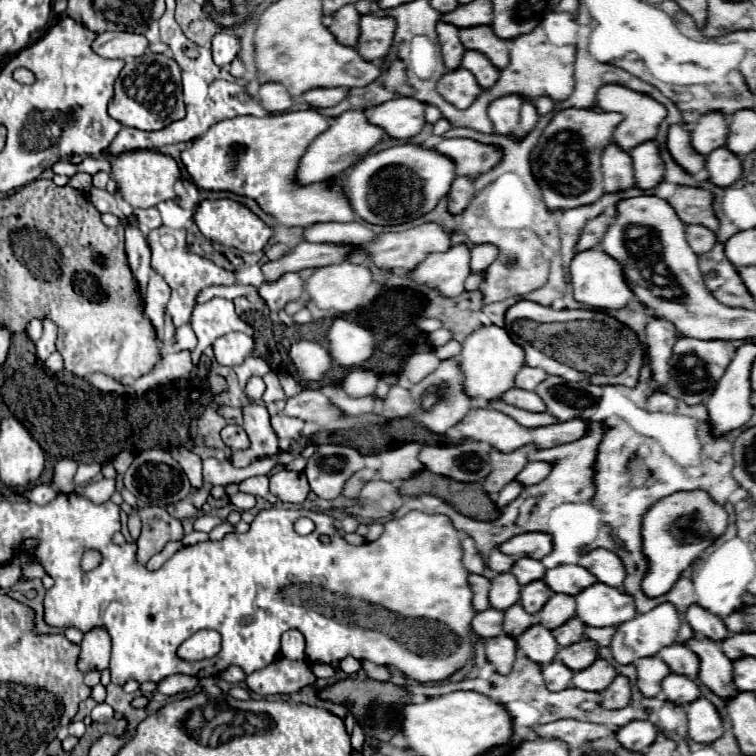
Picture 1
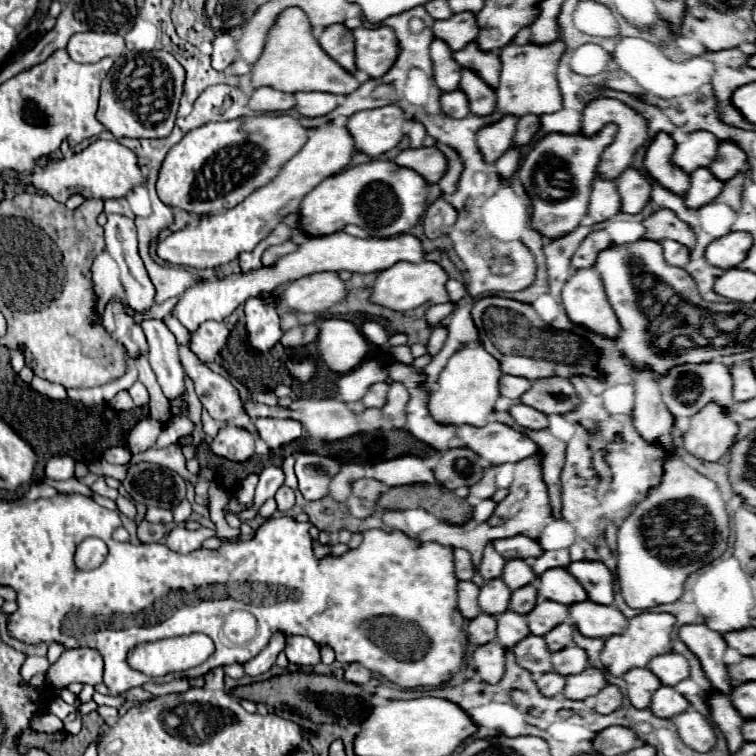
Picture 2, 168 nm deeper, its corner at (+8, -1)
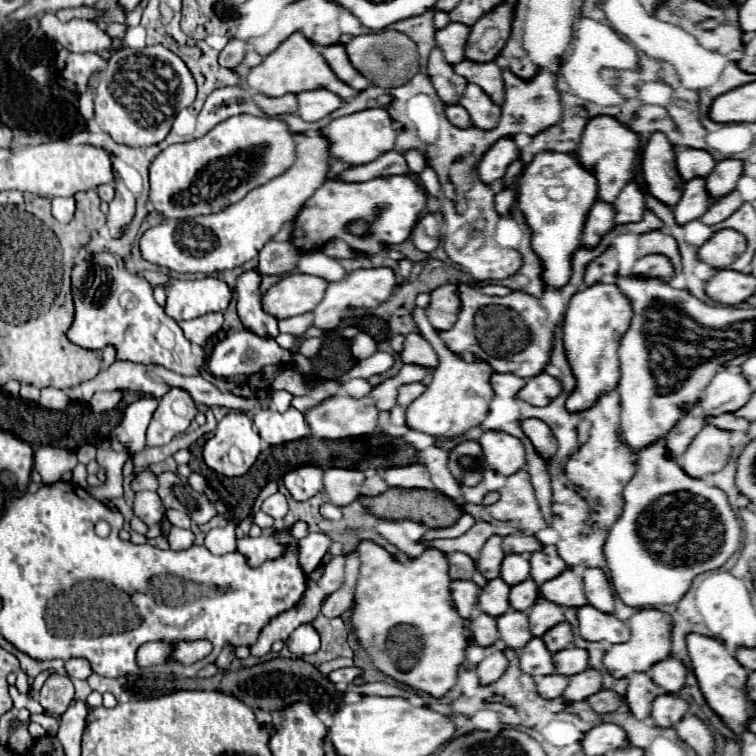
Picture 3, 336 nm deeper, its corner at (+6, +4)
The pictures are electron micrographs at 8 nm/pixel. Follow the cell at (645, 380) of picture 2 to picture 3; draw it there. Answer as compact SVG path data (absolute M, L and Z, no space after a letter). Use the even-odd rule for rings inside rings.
M664 439L640 451L636 475L624 489L624 507L616 523L610 527L604 557L610 569L610 581L618 597L638 609L658 607L664 603L678 603L690 589L694 577L722 567L740 547L740 523L728 503L728 497L710 487L706 481L688 477L676 459L668 457Z

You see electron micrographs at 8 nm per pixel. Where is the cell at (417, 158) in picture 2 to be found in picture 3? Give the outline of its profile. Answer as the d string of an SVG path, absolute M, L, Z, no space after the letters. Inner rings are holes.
M388 151L388 153L382 153L378 159L374 159L370 163L342 171L336 179L346 179L346 183L362 183L362 181L374 179L374 177L406 175L406 173L408 173L408 167L406 167L404 155L400 155L396 151Z

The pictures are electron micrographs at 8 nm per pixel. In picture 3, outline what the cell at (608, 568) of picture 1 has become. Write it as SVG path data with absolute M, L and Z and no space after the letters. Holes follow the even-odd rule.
M584 569L582 577L588 603L602 613L614 613L614 591L602 569Z

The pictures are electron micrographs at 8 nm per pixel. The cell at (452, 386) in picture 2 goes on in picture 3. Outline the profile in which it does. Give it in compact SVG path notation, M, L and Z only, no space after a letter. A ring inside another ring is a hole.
M416 307L412 311L412 319L418 327L418 333L430 341L430 345L434 347L434 351L440 357L440 365L436 369L436 373L432 373L432 381L428 385L428 389L408 407L406 411L406 425L414 431L426 433L434 439L458 439L462 437L466 431L470 431L472 427L478 427L486 415L488 415L488 405L492 401L492 387L490 387L490 367L484 361L464 361L458 355L450 353L444 343L436 337L426 313L422 307Z

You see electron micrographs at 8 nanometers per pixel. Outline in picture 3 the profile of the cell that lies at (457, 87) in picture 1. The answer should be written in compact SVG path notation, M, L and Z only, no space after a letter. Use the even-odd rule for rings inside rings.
M450 105L450 107L446 107L446 117L448 117L448 121L450 121L454 127L460 127L460 129L472 127L470 115L466 115L466 111L464 111L460 105Z

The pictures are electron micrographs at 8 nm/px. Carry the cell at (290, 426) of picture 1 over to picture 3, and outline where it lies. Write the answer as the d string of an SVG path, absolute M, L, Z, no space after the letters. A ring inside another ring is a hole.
M290 407L286 413L278 413L274 409L260 409L254 415L254 425L258 427L260 437L268 445L280 445L310 435L310 427L304 415L294 407Z

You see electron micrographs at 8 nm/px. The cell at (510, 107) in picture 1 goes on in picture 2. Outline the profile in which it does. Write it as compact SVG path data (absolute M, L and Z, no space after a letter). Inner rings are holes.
M502 116L496 124L486 124L478 130L478 148L482 150L486 162L498 160L512 144L516 134L516 116Z

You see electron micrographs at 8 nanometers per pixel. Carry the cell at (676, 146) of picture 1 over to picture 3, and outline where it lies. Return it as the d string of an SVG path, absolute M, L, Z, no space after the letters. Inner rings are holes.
M654 133L642 153L642 175L646 189L660 203L674 207L682 195L682 179L676 171L674 147L664 133Z

